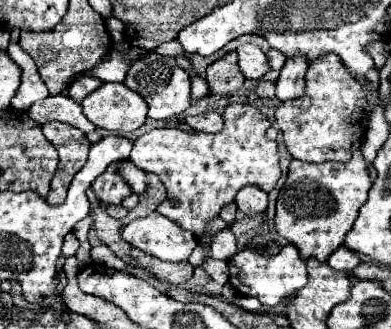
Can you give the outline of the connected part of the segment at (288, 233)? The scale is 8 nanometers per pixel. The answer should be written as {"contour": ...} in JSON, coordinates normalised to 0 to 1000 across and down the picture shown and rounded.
{"contour":[[[928,477],[887,495],[831,489],[806,502],[749,483],[734,550],[708,605],[708,708],[765,757],[770,787],[836,787],[867,745],[877,745],[882,714],[898,702],[913,666],[918,629],[939,611],[944,574],[949,550]]]}

